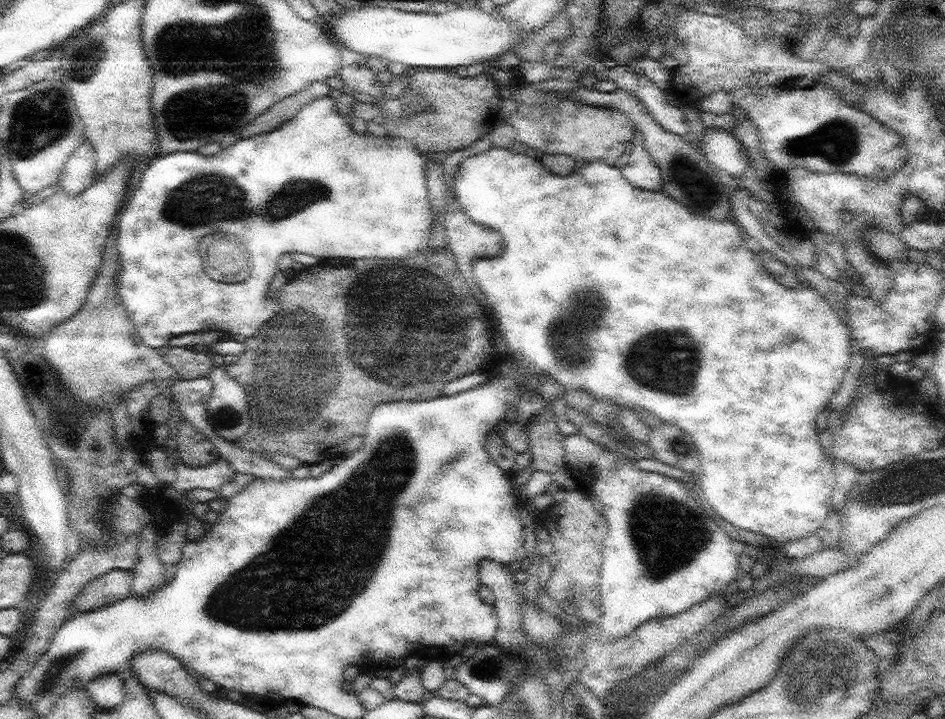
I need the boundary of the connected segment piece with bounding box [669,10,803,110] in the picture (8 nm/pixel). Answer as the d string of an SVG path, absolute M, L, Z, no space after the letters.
M687 10L687 12L683 12L679 18L677 18L677 22L673 24L673 30L671 30L671 40L669 40L669 44L673 46L673 42L679 46L679 44L685 44L685 52L687 52L687 58L689 58L689 62L685 64L685 66L675 66L675 68L671 68L671 76L669 76L669 94L675 94L675 98L679 100L679 104L681 104L681 100L683 100L683 104L691 104L691 108L695 108L695 110L699 110L701 108L701 102L703 102L703 98L705 96L711 96L711 94L719 94L719 92L723 92L723 94L735 94L737 90L741 90L741 88L751 88L751 90L763 90L763 88L769 88L769 86L779 86L779 82L783 84L783 80L787 80L787 78L793 78L793 76L797 76L799 72L801 72L801 58L803 56L791 56L789 52L787 52L787 48L785 48L785 44L781 42L781 36L777 36L775 38L775 44L773 44L773 38L769 36L769 40L763 40L763 42L757 42L757 38L751 38L751 34L745 34L743 32L743 28L741 28L741 24L735 24L735 22L729 22L727 18L723 18L723 16L709 16L709 14L699 14L699 12L693 12L693 10Z

